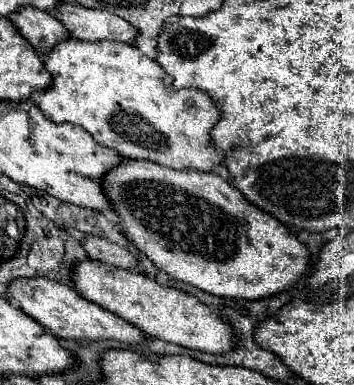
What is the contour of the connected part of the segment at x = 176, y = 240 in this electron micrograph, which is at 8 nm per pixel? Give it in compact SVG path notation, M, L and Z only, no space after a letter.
M121 159L119 165L109 169L101 179L105 197L111 209L119 217L123 235L131 245L147 255L159 271L165 271L171 279L197 287L205 293L219 297L261 299L273 293L285 291L295 285L305 273L309 263L309 251L295 235L287 231L283 223L257 211L239 191L221 175L197 169L171 169L145 159Z

